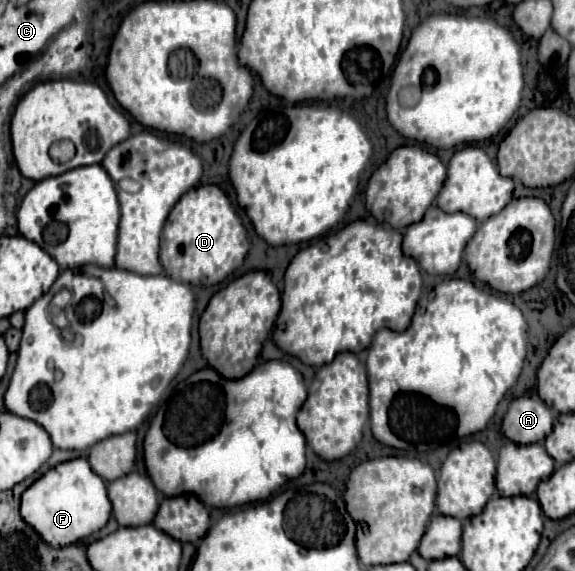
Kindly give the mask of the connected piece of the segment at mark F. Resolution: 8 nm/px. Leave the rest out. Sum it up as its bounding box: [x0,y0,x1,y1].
[22,458,110,548]

